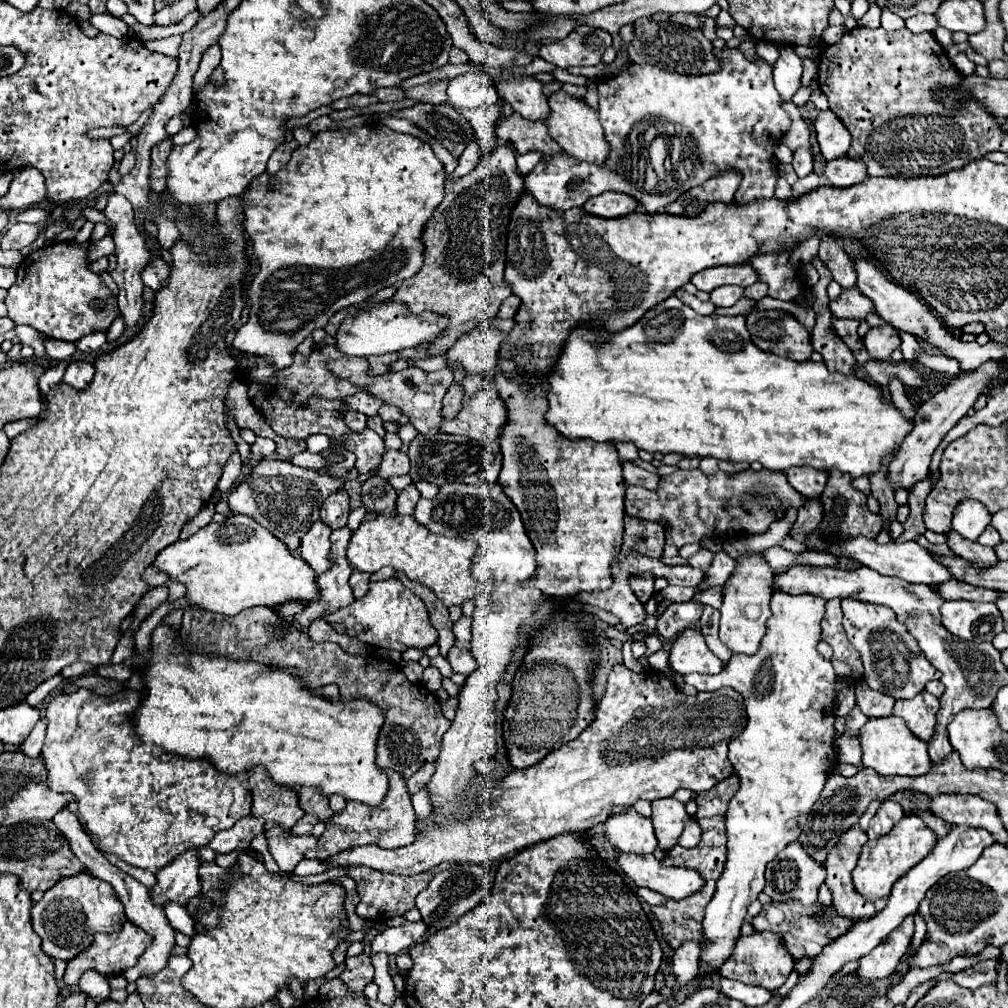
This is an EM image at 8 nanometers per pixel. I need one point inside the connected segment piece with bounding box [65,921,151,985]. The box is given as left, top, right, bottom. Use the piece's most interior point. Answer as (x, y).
(111, 954)

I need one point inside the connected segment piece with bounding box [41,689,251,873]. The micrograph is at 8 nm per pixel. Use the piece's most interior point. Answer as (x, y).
(137, 802)

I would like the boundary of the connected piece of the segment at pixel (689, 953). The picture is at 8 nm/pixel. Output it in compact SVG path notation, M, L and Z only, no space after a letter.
M695 941L683 943L675 955L673 955L673 973L675 973L675 985L677 989L685 989L695 979L695 973L699 969L699 945Z

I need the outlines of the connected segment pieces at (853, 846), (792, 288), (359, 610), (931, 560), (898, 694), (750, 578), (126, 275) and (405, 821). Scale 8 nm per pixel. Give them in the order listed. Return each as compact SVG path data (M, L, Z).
M859 825L851 827L847 833L843 833L843 837L839 839L839 843L831 849L831 853L827 855L827 863L825 863L825 869L827 869L827 881L825 883L827 883L827 887L829 887L831 895L833 895L833 907L835 907L835 911L841 917L847 917L851 921L867 921L867 919L871 919L877 913L875 907L873 907L873 903L869 903L867 899L863 899L855 891L855 887L851 883L851 871L857 865L857 857L861 853L861 847L865 845L865 841L867 841L867 835L859 829Z
M789 251L755 255L749 263L759 273L759 281L769 285L769 297L793 301L801 293L801 279L797 279L797 271L793 271L789 263Z
M395 577L387 581L369 583L369 591L361 599L355 599L351 605L347 605L347 609L327 613L327 617L323 619L329 625L343 625L349 637L357 637L359 641L375 647L395 649L399 653L407 651L409 647L427 649L437 641L437 633L429 623L429 613L427 607L423 605L423 599L409 591Z
M813 531L807 539L807 547L809 549L817 549L817 551L831 551L833 555L847 555L847 557L853 557L857 559L859 563L863 563L865 567L877 571L879 575L885 575L885 577L897 577L897 579L903 579L907 583L925 583L925 585L933 585L933 583L943 583L943 581L951 581L955 577L951 577L949 569L939 563L935 559L935 555L921 547L919 543L915 541L905 541L905 543L895 543L895 541L889 541L885 545L877 545L873 539L867 539L867 537L857 537L853 541L847 541L843 545L825 545L821 541L821 537L817 535L819 531Z
M843 599L841 607L845 615L845 633L853 647L861 653L865 667L863 677L871 689L887 693L895 699L913 699L919 691L925 689L927 681L939 679L939 671L923 657L917 641L907 633L905 625L897 621L897 615L891 609L853 599Z
M759 553L737 557L737 567L733 575L725 583L723 591L723 605L721 605L721 627L719 627L719 639L731 653L745 653L753 655L759 651L761 639L767 633L767 621L771 617L771 575L773 571L769 565L759 557Z
M117 193L109 195L109 203L105 207L105 217L113 223L113 239L115 239L115 253L117 253L117 267L111 271L113 281L119 285L119 293L117 293L117 303L119 303L119 311L125 317L125 325L135 325L141 317L141 307L143 307L143 281L141 281L141 271L143 267L147 267L147 263L151 261L151 253L145 245L145 239L141 237L141 233L137 231L135 223L133 223L133 207L131 203Z
M385 769L389 775L389 793L383 799L379 807L369 807L357 801L347 801L347 807L341 813L335 813L331 821L327 821L327 827L323 835L319 837L317 851L309 853L315 859L329 859L341 851L359 847L359 845L379 845L385 849L395 849L395 847L405 847L411 845L417 837L417 825L415 825L415 811L411 805L411 795L407 791L407 779L399 777L399 773Z

